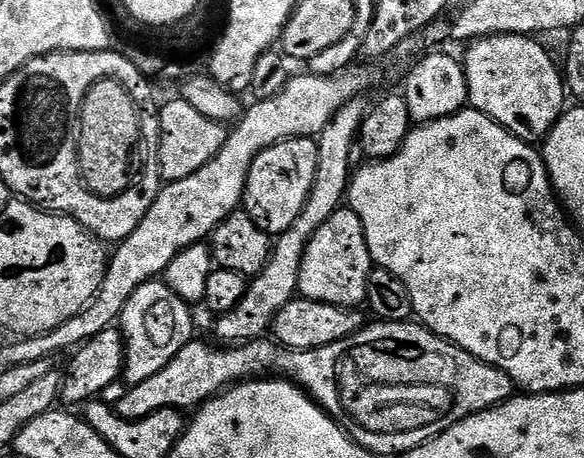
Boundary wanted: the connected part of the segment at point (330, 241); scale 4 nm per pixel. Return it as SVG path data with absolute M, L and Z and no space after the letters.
M344 206L331 215L329 222L325 222L307 244L301 262L298 295L305 300L336 304L339 308L358 309L366 301L372 267L361 218L357 218L350 206Z

